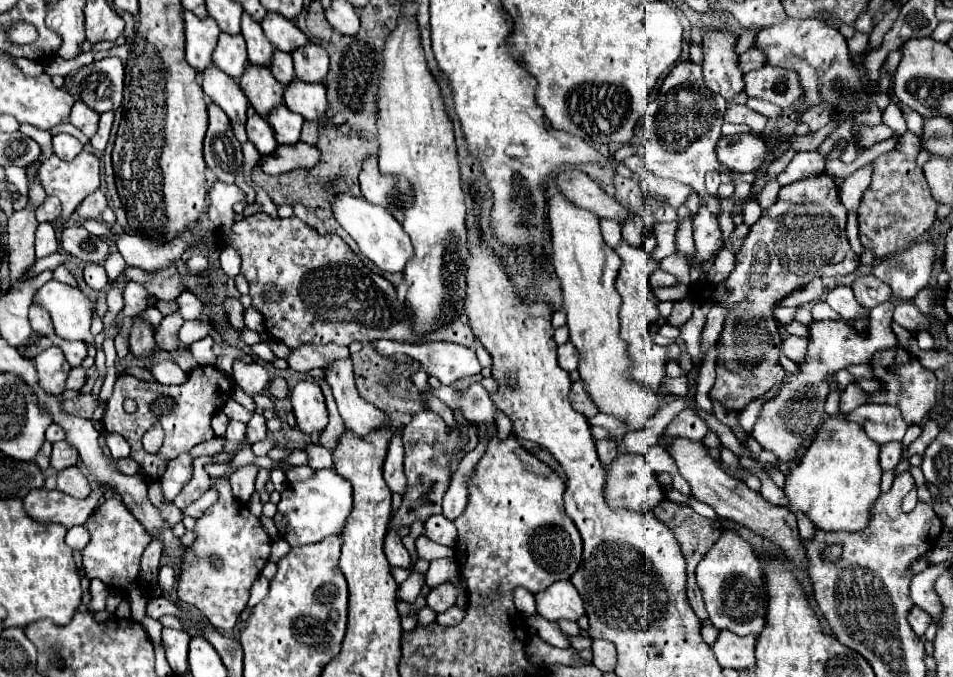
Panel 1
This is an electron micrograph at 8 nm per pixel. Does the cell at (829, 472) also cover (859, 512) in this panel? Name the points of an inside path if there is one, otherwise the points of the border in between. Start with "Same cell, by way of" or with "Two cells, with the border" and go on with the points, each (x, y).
Same cell, by way of (843, 492)

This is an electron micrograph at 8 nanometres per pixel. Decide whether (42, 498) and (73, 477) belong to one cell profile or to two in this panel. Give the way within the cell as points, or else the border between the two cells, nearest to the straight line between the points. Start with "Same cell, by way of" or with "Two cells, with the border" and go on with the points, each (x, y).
Two cells, with the border (57, 490), (62, 491), (64, 494), (70, 495), (71, 497), (76, 497), (77, 499), (86, 499), (92, 493), (93, 489)

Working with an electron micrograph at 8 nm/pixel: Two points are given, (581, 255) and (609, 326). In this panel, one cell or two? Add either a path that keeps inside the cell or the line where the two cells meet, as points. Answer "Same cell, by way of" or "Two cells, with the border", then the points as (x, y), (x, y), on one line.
Same cell, by way of (593, 291)

